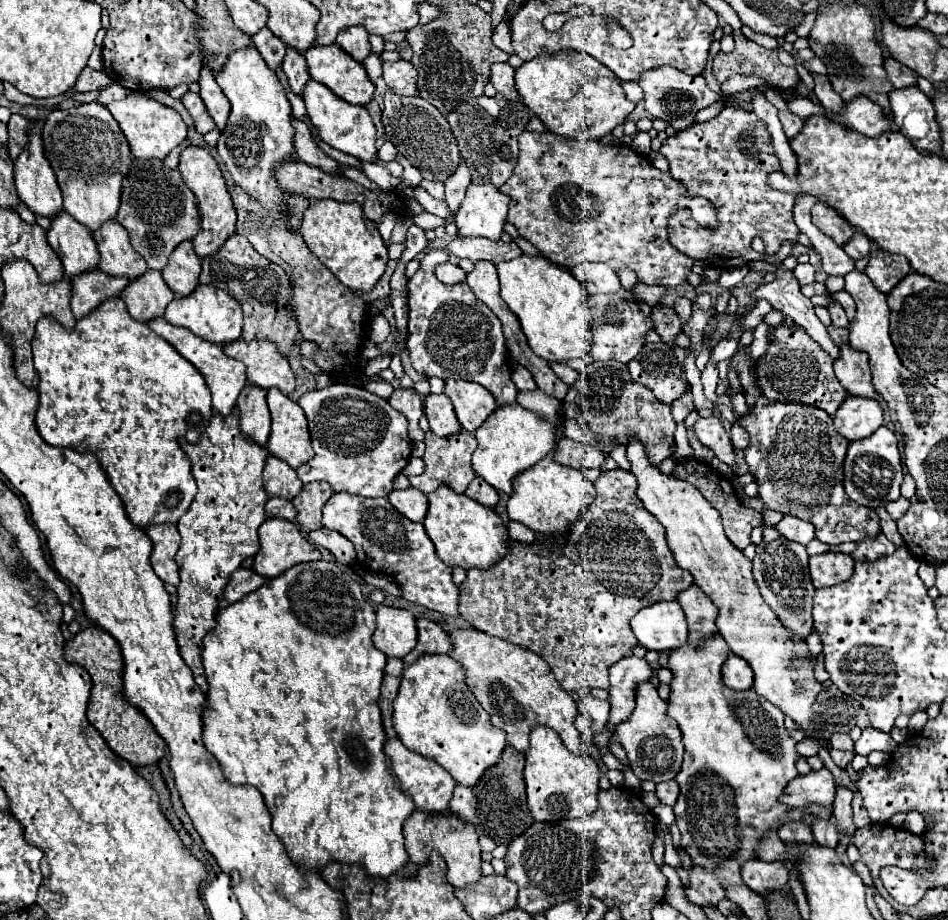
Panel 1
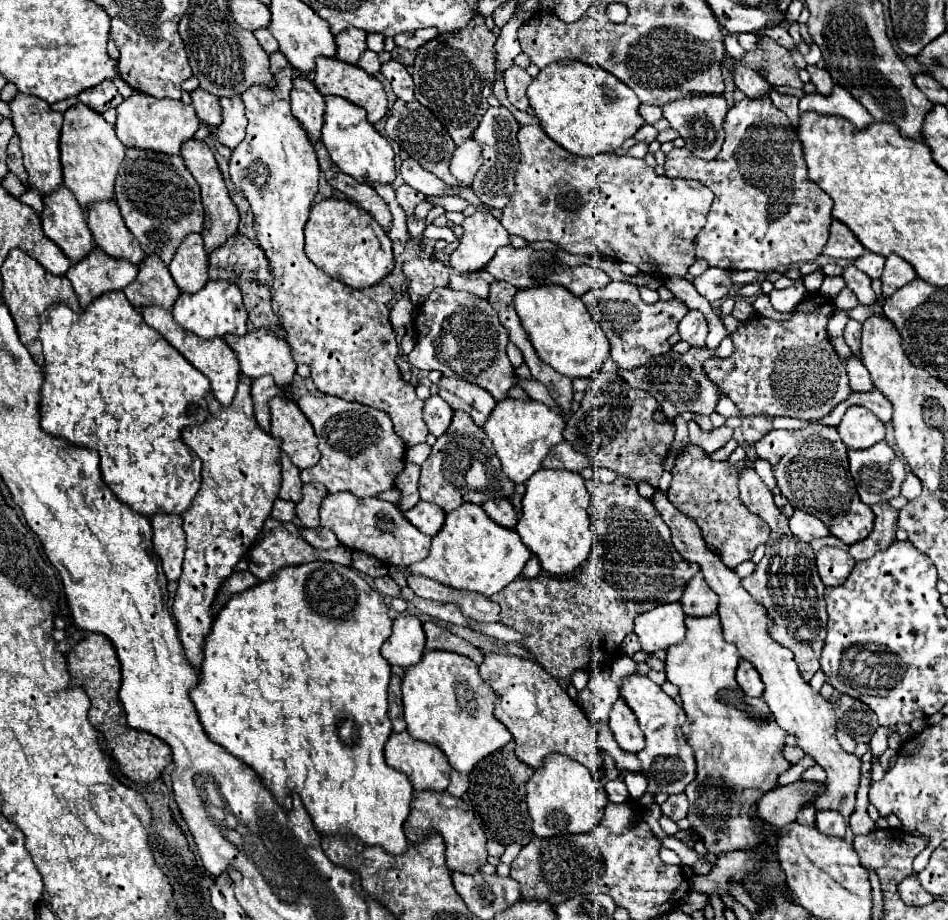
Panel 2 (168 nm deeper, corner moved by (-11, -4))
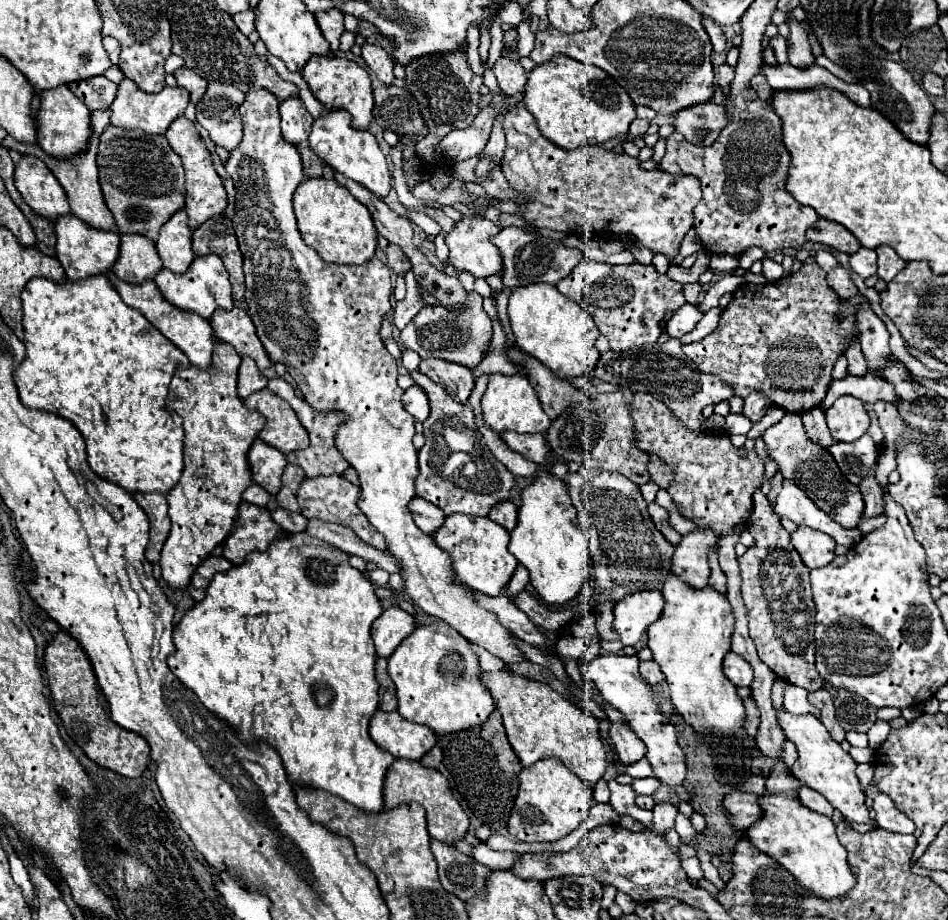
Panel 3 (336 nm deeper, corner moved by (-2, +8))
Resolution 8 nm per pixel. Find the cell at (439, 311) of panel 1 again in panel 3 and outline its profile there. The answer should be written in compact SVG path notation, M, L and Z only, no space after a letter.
M471 292L467 300L467 308L463 310L445 310L441 306L423 308L403 330L401 330L401 344L421 358L441 358L447 362L463 364L467 368L477 366L483 360L483 350L489 346L491 340L491 320L481 306L481 296Z

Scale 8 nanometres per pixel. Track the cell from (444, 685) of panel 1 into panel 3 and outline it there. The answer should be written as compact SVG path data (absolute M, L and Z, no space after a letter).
M445 622L419 624L389 656L389 676L397 686L397 712L411 722L429 726L437 734L479 726L495 708L489 690L481 684L481 668L475 652L469 642Z

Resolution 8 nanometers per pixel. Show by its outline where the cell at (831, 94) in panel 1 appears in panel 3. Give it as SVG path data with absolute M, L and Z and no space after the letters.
M789 20L789 38L787 38L787 56L793 66L811 66L815 62L809 46L809 38L805 28L797 20Z

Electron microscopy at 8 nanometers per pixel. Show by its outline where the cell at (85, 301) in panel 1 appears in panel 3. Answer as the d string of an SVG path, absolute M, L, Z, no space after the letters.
M65 214L55 220L55 238L57 238L57 244L55 244L57 260L61 262L65 276L69 280L105 274L119 256L119 234L91 228L73 214Z

